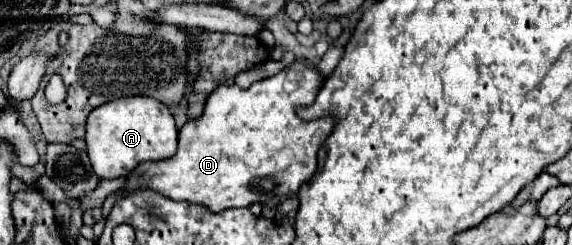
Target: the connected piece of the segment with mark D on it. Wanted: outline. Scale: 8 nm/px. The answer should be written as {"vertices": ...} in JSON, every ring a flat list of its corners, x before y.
{"vertices":[[296,60,292,66,280,70,276,76,254,82,248,90,232,84,218,86,202,112,200,118,190,120,180,130,180,146,172,158,158,162,142,162,128,176,128,190,152,188,172,200,186,200,194,204,208,206,212,212,220,212,224,208,242,208,252,202,264,202,272,196,292,196,300,190,304,182,312,178,316,172,316,156,320,146,332,134,336,126,334,116,322,116,318,120,302,120,296,114,298,106,308,106,314,102,314,96,322,88,322,74,316,66,300,64]]}

